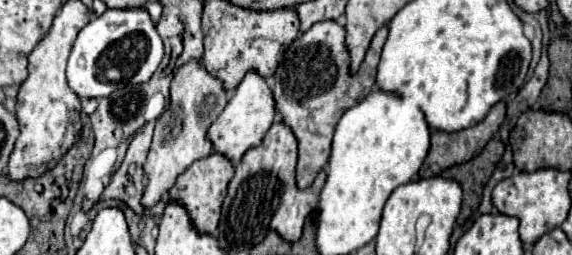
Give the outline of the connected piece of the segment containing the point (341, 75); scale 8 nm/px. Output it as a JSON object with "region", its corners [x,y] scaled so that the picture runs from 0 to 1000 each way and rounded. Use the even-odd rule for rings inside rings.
{"region":[[[573,75],[549,90],[535,129],[524,129],[521,153],[500,192],[497,239],[479,286],[479,388],[493,451],[493,475],[507,490],[521,545],[521,663],[517,710],[521,733],[538,733],[552,678],[573,639],[580,529],[598,443],[629,404],[643,357],[657,333],[657,263],[664,239],[668,184],[678,145],[678,98],[671,98],[650,153],[650,176],[640,208],[633,263],[615,294],[612,286],[612,208],[605,184],[605,114],[591,82]]]}

